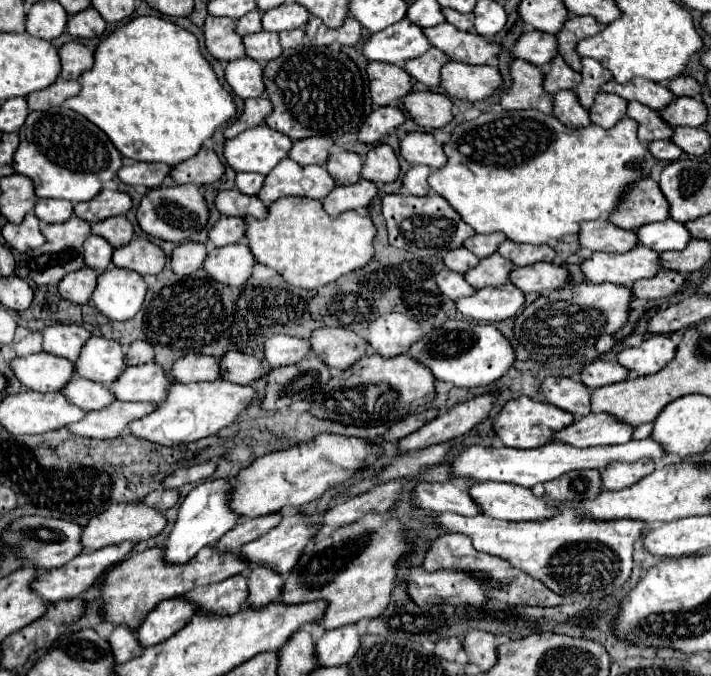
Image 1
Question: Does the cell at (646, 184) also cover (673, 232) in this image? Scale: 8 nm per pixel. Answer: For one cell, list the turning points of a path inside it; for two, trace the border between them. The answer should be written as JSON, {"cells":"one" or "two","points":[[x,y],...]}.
{"cells":"two","points":[[634,231],[639,229],[639,227],[642,227],[643,225],[647,225],[647,223],[664,221],[665,219],[668,219],[670,216]]}

